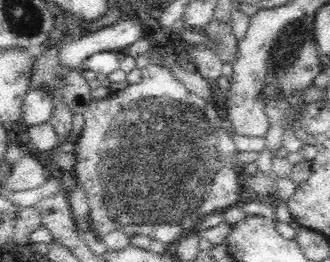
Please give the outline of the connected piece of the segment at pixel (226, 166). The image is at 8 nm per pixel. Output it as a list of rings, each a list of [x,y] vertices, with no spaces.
[[[152,62],[146,64],[142,69],[143,74],[141,81],[137,84],[128,84],[124,89],[114,90],[105,100],[94,99],[90,107],[83,113],[85,122],[81,136],[75,141],[75,150],[73,154],[76,156],[76,165],[72,169],[72,174],[76,176],[76,184],[83,188],[87,194],[89,203],[89,222],[90,230],[96,237],[104,237],[106,231],[114,231],[120,229],[126,235],[133,236],[136,234],[144,234],[159,239],[160,242],[168,244],[178,241],[186,234],[194,233],[195,228],[205,215],[210,213],[219,213],[222,210],[233,205],[240,199],[240,195],[244,188],[240,185],[239,164],[236,158],[237,149],[230,133],[226,128],[222,127],[222,121],[225,120],[221,107],[214,102],[202,99],[194,95],[170,70],[170,64],[160,64]]]

